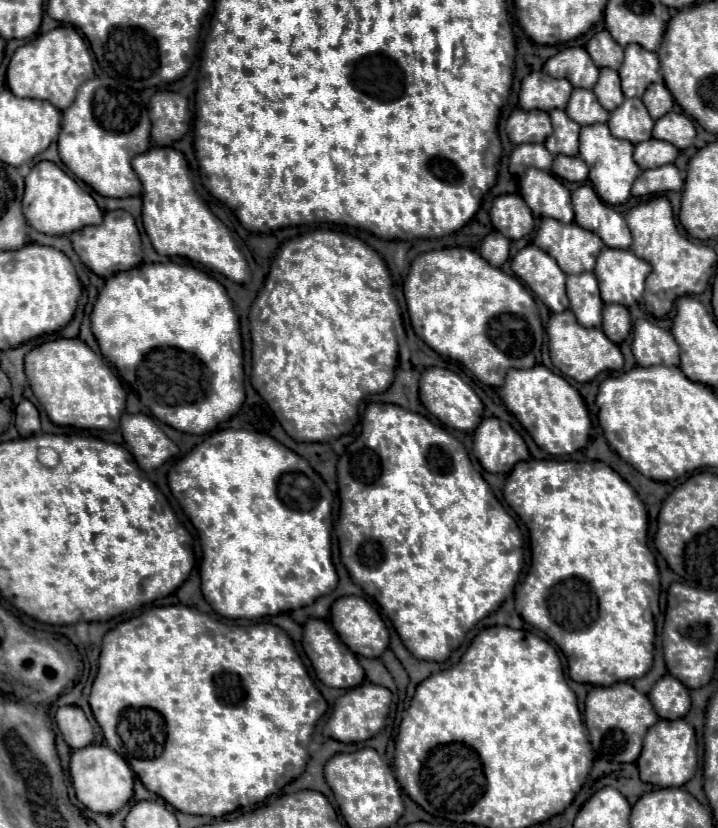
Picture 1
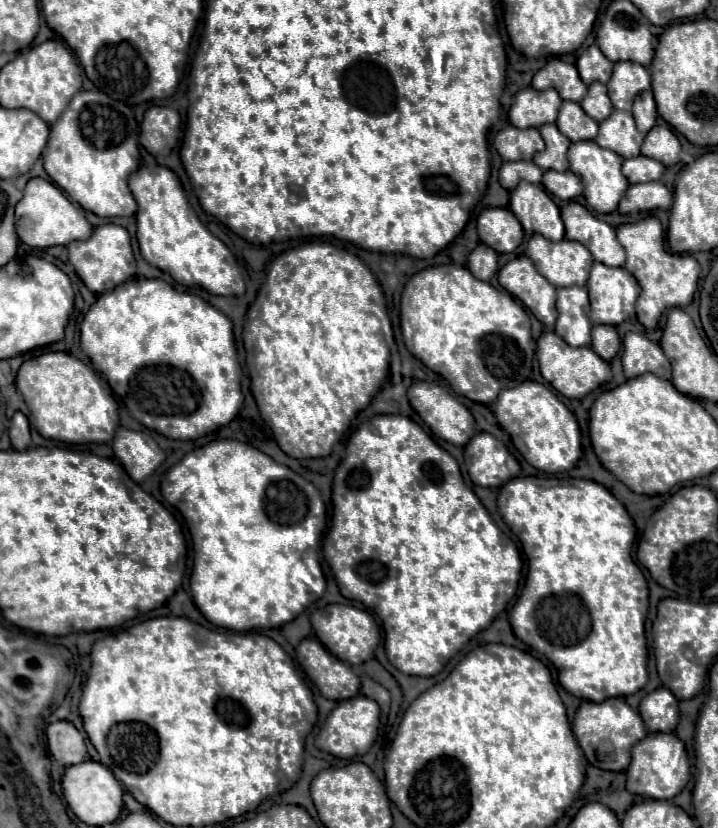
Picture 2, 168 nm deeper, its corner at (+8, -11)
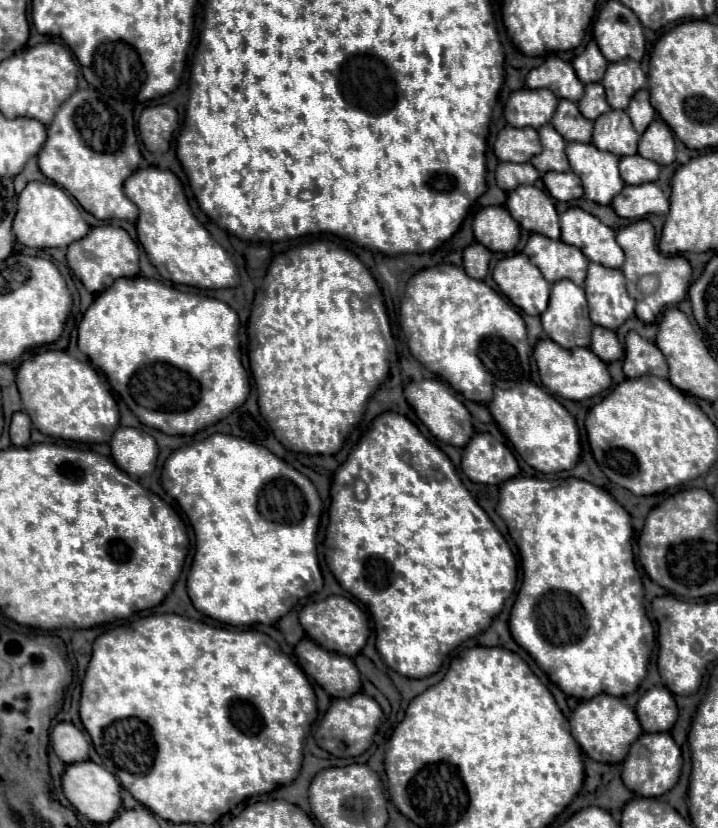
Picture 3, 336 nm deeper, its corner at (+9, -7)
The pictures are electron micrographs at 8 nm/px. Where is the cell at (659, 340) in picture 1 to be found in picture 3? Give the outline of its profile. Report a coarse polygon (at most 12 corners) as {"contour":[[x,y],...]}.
{"contour":[[631,331],[625,345],[627,379],[667,379],[667,361],[655,343]]}

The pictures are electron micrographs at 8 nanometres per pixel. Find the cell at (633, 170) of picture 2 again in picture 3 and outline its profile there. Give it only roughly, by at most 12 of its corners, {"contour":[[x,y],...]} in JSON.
{"contour":[[631,155],[619,161],[627,185],[651,183],[659,165]]}

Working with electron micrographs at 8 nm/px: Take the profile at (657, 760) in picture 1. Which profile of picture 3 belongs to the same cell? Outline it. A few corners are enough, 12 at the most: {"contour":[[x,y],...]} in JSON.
{"contour":[[643,733],[623,763],[625,787],[661,797],[681,751],[669,733]]}

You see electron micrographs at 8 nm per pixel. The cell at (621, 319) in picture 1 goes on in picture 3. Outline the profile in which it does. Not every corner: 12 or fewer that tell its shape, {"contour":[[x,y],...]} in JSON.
{"contour":[[593,327],[591,351],[605,363],[623,357],[615,333]]}

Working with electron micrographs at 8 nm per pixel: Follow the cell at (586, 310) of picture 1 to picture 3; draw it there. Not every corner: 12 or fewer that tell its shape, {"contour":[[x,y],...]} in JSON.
{"contour":[[553,283],[541,325],[563,349],[589,347],[583,287]]}

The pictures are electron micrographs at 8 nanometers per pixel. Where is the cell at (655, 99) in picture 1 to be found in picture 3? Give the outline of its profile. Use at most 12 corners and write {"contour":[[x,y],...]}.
{"contour":[[649,91],[633,95],[627,115],[637,133],[643,133],[655,119]]}

